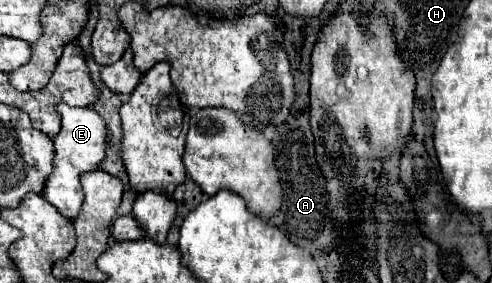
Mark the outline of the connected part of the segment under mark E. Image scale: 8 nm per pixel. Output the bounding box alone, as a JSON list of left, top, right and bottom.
[43,104,109,220]

